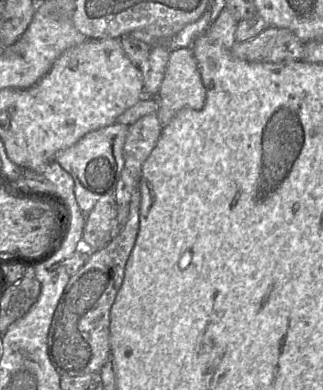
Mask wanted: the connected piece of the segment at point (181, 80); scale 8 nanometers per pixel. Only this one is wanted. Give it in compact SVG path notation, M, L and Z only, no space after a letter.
M191 48L171 51L157 100L157 114L162 129L182 109L203 108L206 89Z

